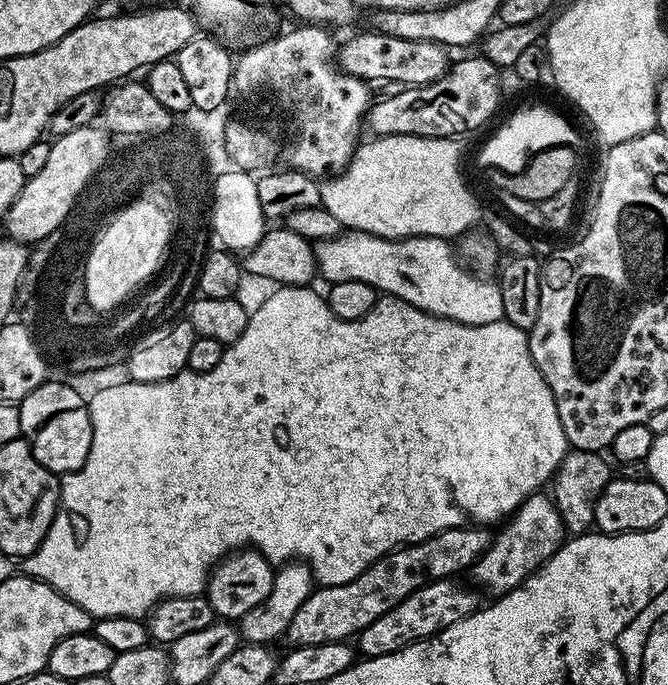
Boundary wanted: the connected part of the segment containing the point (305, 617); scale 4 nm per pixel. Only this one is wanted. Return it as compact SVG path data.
M484 526L451 528L426 538L421 544L405 544L395 552L388 553L378 562L371 564L356 580L338 586L317 587L308 595L306 602L302 602L302 606L298 606L298 614L294 614L286 633L286 640L289 640L287 643L301 648L302 646L318 646L335 640L347 641L349 638L355 637L366 626L370 626L374 622L374 618L382 618L382 614L386 614L386 610L394 610L394 606L398 606L398 602L402 602L402 598L414 594L423 584L430 584L434 580L456 578L461 575L459 572L467 573L479 560L480 555L488 549L492 538L493 533Z

